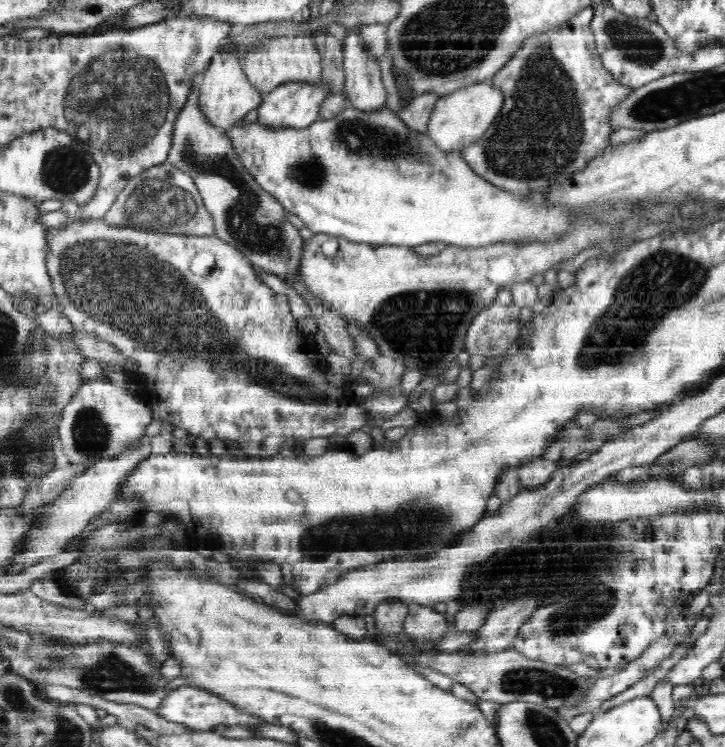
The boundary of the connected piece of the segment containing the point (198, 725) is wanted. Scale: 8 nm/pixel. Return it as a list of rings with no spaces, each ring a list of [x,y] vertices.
[[[181,686],[172,689],[160,702],[157,708],[157,716],[162,716],[170,722],[177,722],[186,725],[190,731],[215,731],[215,726],[226,724],[230,726],[244,726],[254,728],[254,726],[263,725],[265,722],[261,718],[244,713],[239,708],[235,708],[229,702],[211,692],[205,692],[195,686]]]

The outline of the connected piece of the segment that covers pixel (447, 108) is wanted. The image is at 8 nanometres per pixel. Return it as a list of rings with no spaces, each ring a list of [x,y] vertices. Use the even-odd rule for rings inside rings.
[[[491,80],[465,86],[462,89],[439,97],[429,114],[428,136],[440,150],[460,151],[480,140],[503,106],[503,94],[493,86]]]

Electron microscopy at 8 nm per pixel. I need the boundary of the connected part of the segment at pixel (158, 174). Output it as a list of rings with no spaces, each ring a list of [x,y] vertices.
[[[166,160],[130,178],[103,217],[108,225],[132,225],[164,233],[211,236],[215,233],[212,214],[204,208],[195,182],[186,171]]]

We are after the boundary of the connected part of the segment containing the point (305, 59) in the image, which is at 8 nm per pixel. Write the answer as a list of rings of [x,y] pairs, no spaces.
[[[301,35],[292,39],[273,39],[266,45],[258,46],[242,60],[242,71],[250,84],[262,93],[272,92],[276,86],[286,82],[307,82],[320,85],[322,80],[321,57],[313,37]]]

